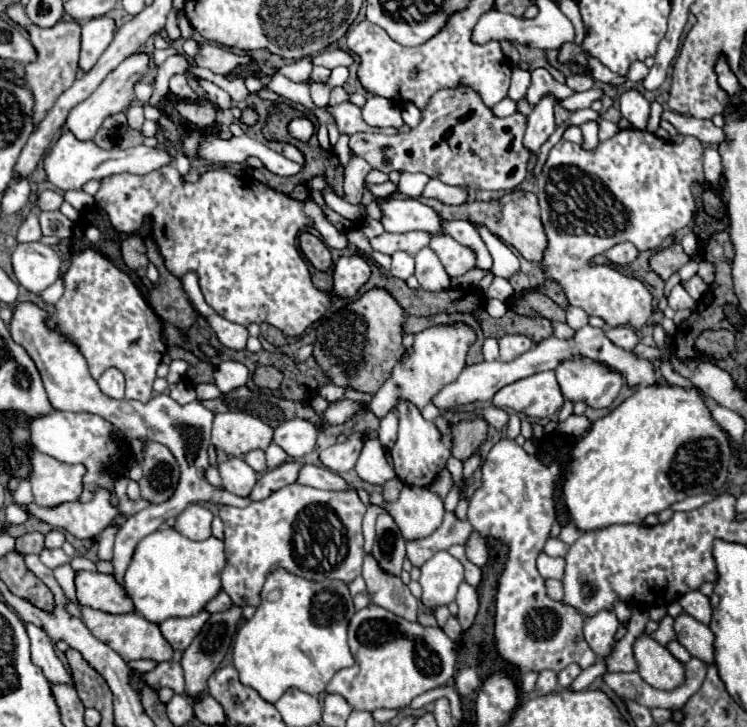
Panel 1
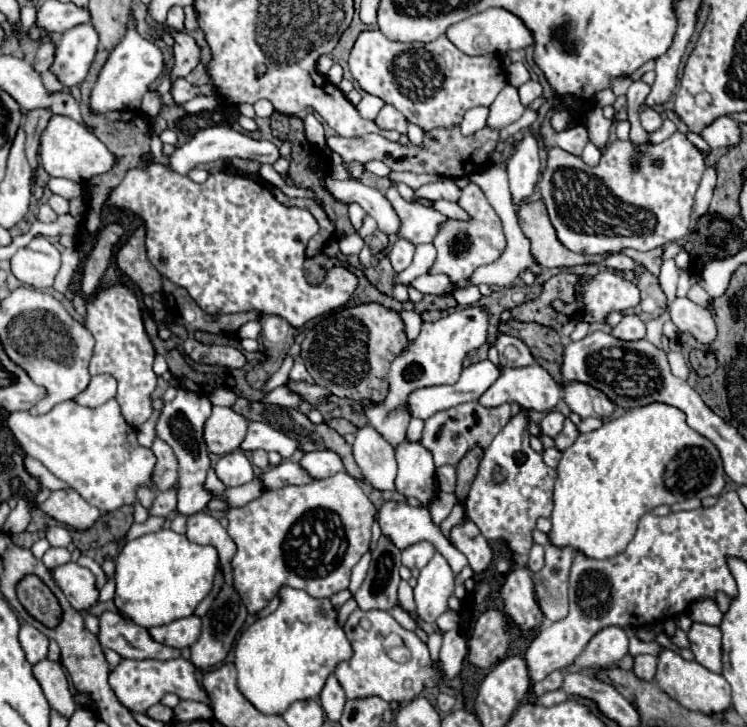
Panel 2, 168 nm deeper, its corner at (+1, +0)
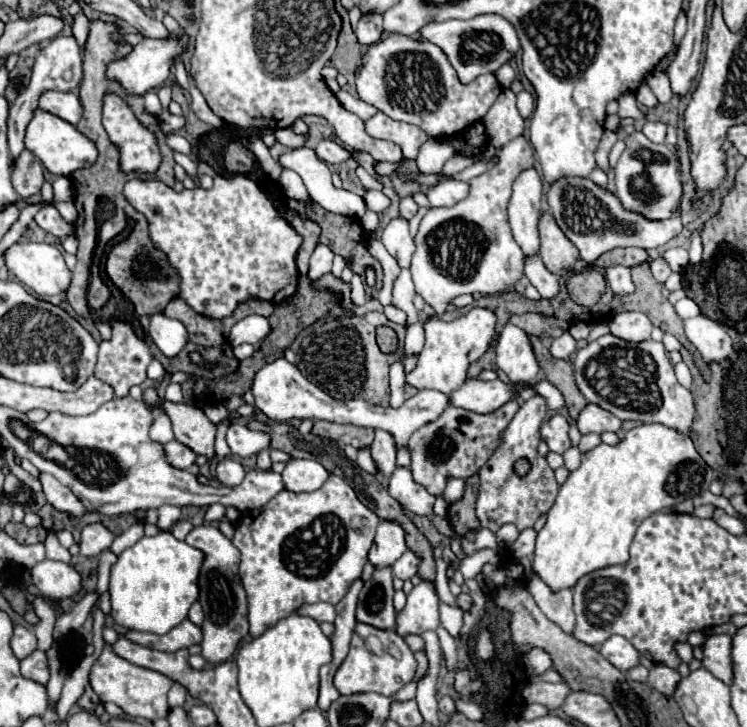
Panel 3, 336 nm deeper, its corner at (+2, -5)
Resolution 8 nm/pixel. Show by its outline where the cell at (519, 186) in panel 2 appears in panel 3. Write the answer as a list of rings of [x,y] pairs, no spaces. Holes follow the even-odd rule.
[[[528,167],[518,175],[512,185],[512,197],[508,203],[508,219],[516,243],[522,247],[524,255],[538,253],[538,219],[540,219],[540,199],[542,183],[534,167]]]

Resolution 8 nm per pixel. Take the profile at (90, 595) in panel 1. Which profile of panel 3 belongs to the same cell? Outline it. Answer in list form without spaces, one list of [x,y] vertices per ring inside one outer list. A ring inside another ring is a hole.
[[[50,559],[32,567],[32,581],[42,595],[52,599],[68,599],[82,589],[82,575],[72,565]]]

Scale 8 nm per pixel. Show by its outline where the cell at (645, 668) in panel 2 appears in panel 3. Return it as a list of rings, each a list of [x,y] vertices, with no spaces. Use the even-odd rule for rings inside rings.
[[[654,663],[650,669],[650,677],[648,677],[648,685],[658,689],[664,695],[670,695],[676,687],[676,683],[680,681],[680,673],[674,671],[672,667],[666,667],[662,663]]]

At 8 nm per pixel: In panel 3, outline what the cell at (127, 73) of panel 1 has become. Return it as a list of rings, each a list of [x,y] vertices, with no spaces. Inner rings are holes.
[[[172,37],[172,39],[164,39],[164,41],[162,39],[144,39],[126,57],[116,59],[106,67],[106,79],[118,81],[128,95],[144,95],[146,91],[164,85],[164,81],[170,75],[174,55],[178,57],[180,53],[184,53],[184,49],[186,49],[186,37],[180,37],[180,39]]]

